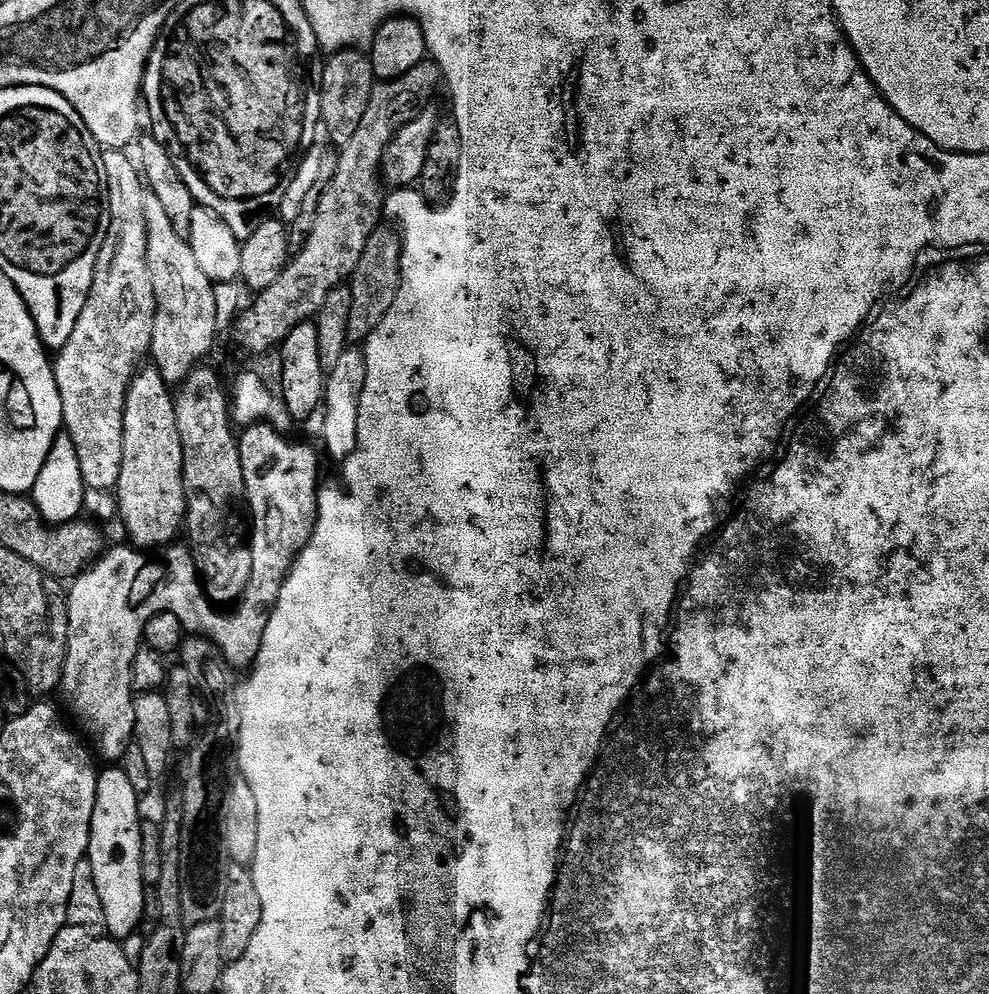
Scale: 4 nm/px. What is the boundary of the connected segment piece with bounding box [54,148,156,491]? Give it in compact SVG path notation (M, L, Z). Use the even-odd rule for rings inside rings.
M119 148L102 151L108 187L108 233L98 254L94 282L88 291L86 306L82 306L82 314L78 314L78 322L74 322L74 334L70 334L70 342L59 348L57 356L60 357L55 357L54 360L58 394L62 398L63 431L74 442L74 450L78 450L78 466L82 466L85 485L102 491L115 489L118 482L122 466L126 394L132 377L141 367L140 359L149 355L156 317L154 282L150 282L146 258L146 184L142 179L141 169L132 165L128 154Z

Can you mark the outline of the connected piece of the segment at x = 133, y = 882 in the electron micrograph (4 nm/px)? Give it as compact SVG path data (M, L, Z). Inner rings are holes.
M108 766L99 773L96 778L96 801L94 802L94 814L90 822L90 842L88 843L87 862L94 874L94 886L98 886L98 898L102 898L102 914L104 915L103 927L107 935L112 938L125 938L135 933L140 927L140 919L144 916L144 864L140 859L144 856L144 832L140 829L140 802L141 797L136 795L134 787L130 786L130 781L120 766Z

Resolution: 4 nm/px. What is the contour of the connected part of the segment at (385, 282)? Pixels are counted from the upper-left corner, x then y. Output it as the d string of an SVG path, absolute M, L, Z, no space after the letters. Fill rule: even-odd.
M381 226L370 234L370 242L366 242L366 250L362 250L362 258L358 258L358 266L350 277L350 326L349 341L367 341L369 334L386 318L390 306L394 306L394 298L400 293L400 259L402 246L400 234L395 227Z

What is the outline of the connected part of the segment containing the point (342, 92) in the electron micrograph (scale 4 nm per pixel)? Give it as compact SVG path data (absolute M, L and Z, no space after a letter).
M341 48L324 60L324 73L320 83L320 119L323 131L328 131L329 138L334 142L332 144L336 146L343 146L350 142L350 138L354 138L362 122L362 114L366 114L372 89L377 83L371 59L360 52L363 51Z

